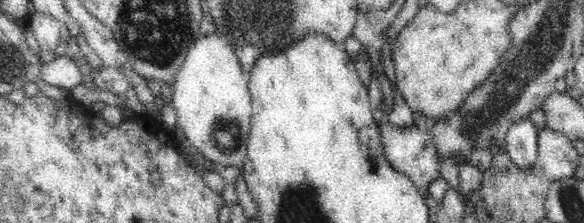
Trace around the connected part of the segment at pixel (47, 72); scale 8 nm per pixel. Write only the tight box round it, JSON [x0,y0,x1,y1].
[41,54,84,90]

